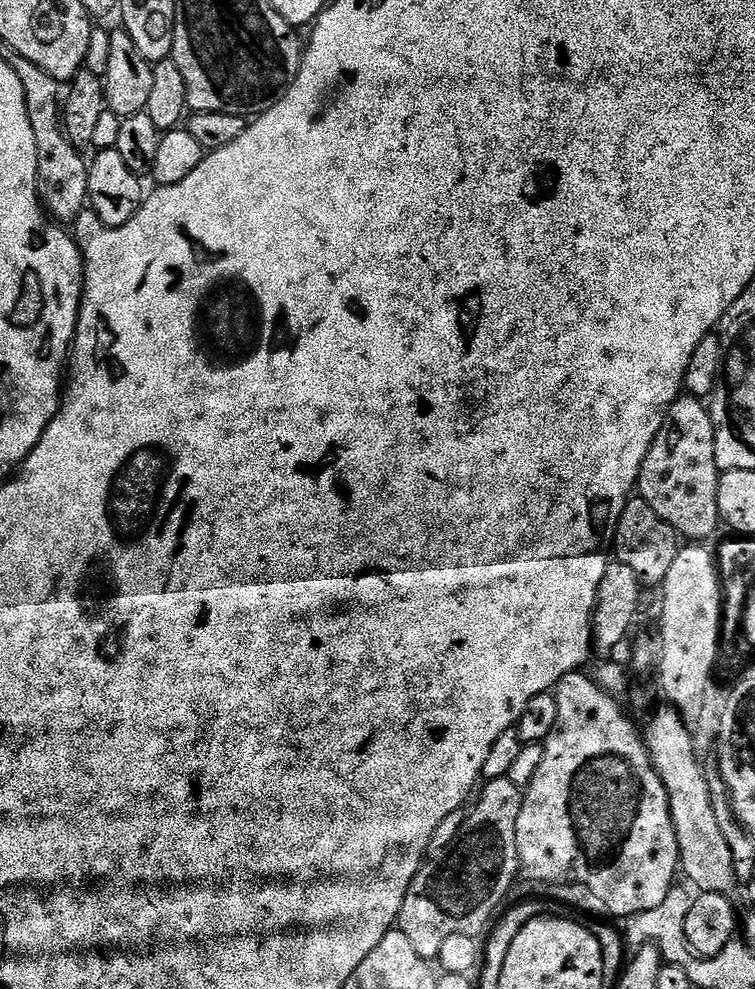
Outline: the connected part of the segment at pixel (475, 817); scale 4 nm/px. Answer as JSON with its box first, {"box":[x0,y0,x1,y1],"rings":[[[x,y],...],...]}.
{"box":[398,778,524,962],"rings":[[[507,778],[489,780],[483,786],[484,789],[479,789],[480,801],[473,806],[472,813],[469,811],[465,815],[464,825],[458,830],[454,842],[450,842],[450,846],[441,856],[428,860],[420,867],[419,874],[414,878],[402,902],[398,930],[406,934],[406,938],[410,938],[410,946],[414,946],[417,956],[425,962],[435,961],[439,957],[442,942],[446,942],[446,938],[479,937],[479,932],[483,933],[493,923],[494,917],[501,911],[500,903],[507,898],[516,876],[518,880],[521,875],[516,823],[522,810],[524,792]]]}

